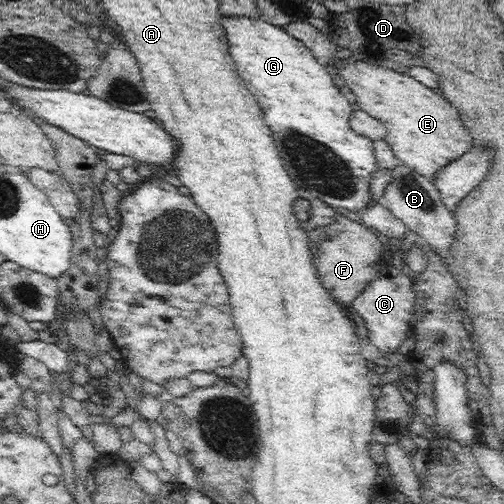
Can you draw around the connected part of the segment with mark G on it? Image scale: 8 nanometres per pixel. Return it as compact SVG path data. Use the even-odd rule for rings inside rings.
M223 14L222 17L231 57L250 92L262 106L264 120L274 132L274 142L280 150L280 156L284 158L284 167L294 179L294 184L308 190L313 198L322 199L334 208L346 208L355 213L362 212L364 208L380 201L372 199L370 191L370 178L379 168L374 155L373 140L363 137L350 127L349 120L353 113L351 102L335 87L330 73L326 71L327 67L317 61L313 52L302 41L292 37L284 29L272 26L260 18Z

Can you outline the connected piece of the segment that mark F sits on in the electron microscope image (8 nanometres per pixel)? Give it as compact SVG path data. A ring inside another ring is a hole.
M341 213L335 215L332 224L307 230L306 233L317 247L316 251L313 251L312 261L318 269L322 285L342 306L352 304L368 282L376 278L378 260L384 252L384 244L378 238L378 233L364 223L360 224Z

